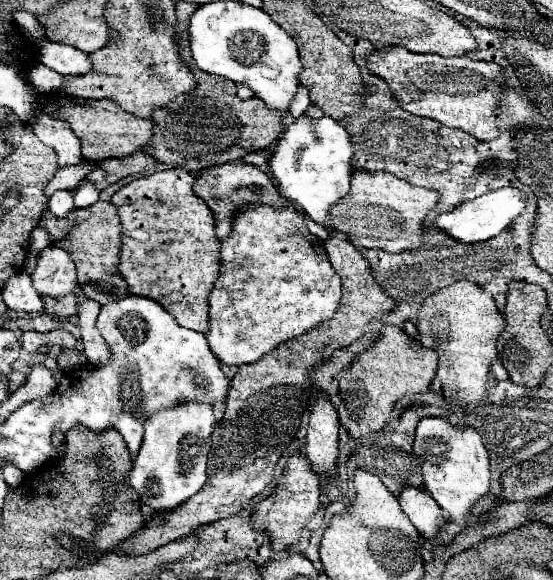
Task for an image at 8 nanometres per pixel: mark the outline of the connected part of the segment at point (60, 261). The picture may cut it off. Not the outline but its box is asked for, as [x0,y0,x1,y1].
[32,246,78,298]

